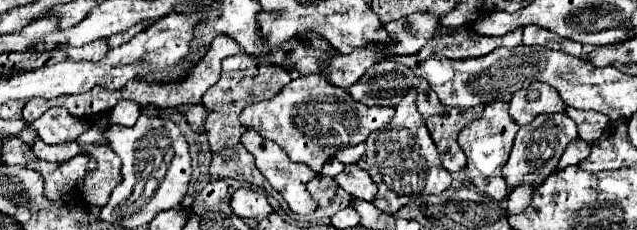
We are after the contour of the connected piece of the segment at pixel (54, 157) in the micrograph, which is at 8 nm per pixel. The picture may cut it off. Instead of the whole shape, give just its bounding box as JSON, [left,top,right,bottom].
[32,138,82,162]

